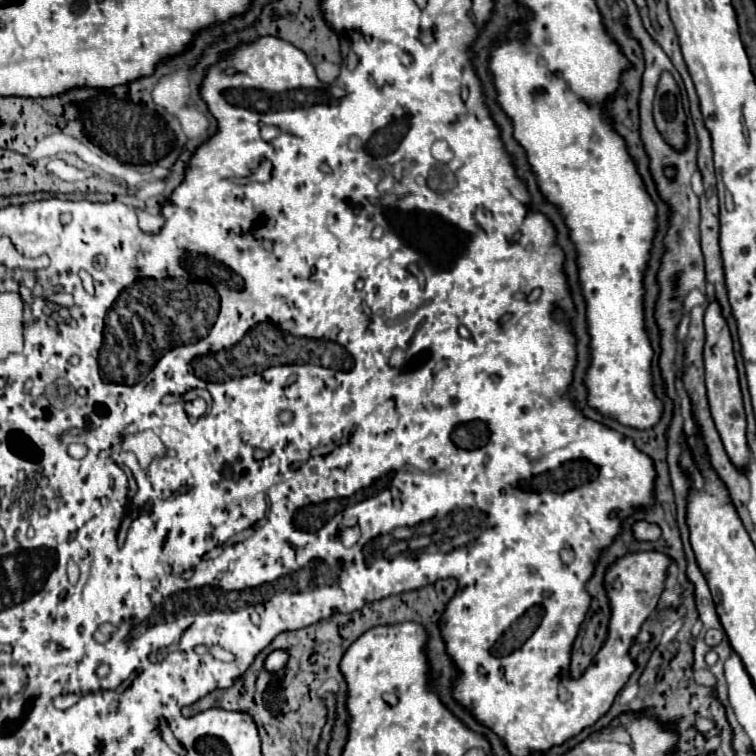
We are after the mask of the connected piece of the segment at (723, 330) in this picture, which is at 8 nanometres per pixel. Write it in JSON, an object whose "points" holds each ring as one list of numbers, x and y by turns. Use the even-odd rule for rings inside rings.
{"points":[[711,302,707,312,705,312,705,382,707,382,707,396,709,396,709,406,711,414,715,420,715,426,721,434,721,440,725,444,727,456,735,466,743,466,743,472,747,470,749,464,749,448,745,440,745,412,743,412,743,398,741,398,741,388,739,388,739,378,737,378,737,368,735,368,735,356,733,356,733,346,731,346,731,334,729,328,721,316,721,308,717,302]]}

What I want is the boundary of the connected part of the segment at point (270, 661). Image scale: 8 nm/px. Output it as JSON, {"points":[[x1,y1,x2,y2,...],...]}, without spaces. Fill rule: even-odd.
{"points":[[277,648,277,650,273,650,273,652,267,654,263,668,265,668,269,674,277,674,277,672,285,670,289,658,291,658,291,656,289,656,289,650,285,650,285,648]]}

